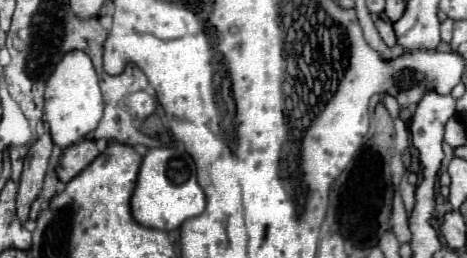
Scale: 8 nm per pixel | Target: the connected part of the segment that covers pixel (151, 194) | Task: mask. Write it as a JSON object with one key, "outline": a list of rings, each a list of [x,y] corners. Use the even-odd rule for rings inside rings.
{"outline":[[[182,145],[148,149],[140,171],[136,189],[130,199],[130,211],[136,223],[160,231],[178,229],[186,219],[198,217],[206,207],[206,197],[196,181],[196,167]]]}

